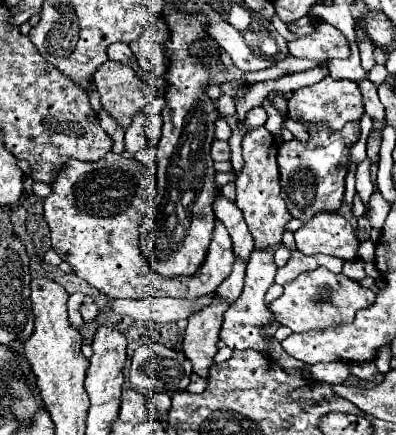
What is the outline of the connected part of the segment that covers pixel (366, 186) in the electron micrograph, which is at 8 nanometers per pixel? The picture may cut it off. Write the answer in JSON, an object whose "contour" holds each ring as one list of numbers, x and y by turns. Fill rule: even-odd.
{"contour":[[364,159,364,161,358,165,358,169,356,169,356,191,358,191,360,199,364,201,366,210,368,210,370,195,374,193,374,185,372,185,372,181,370,181,368,169,370,169,370,161,368,161,368,159]]}

